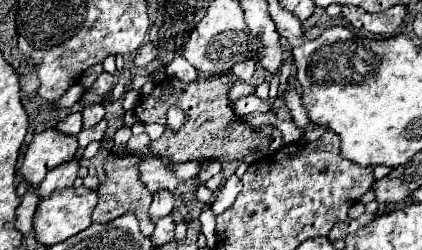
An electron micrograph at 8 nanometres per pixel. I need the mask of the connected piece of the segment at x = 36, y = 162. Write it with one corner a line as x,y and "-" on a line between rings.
45,129
33,137
23,157
21,175
31,185
39,185
47,171
53,167
71,161
77,151
77,137
67,137
57,129

